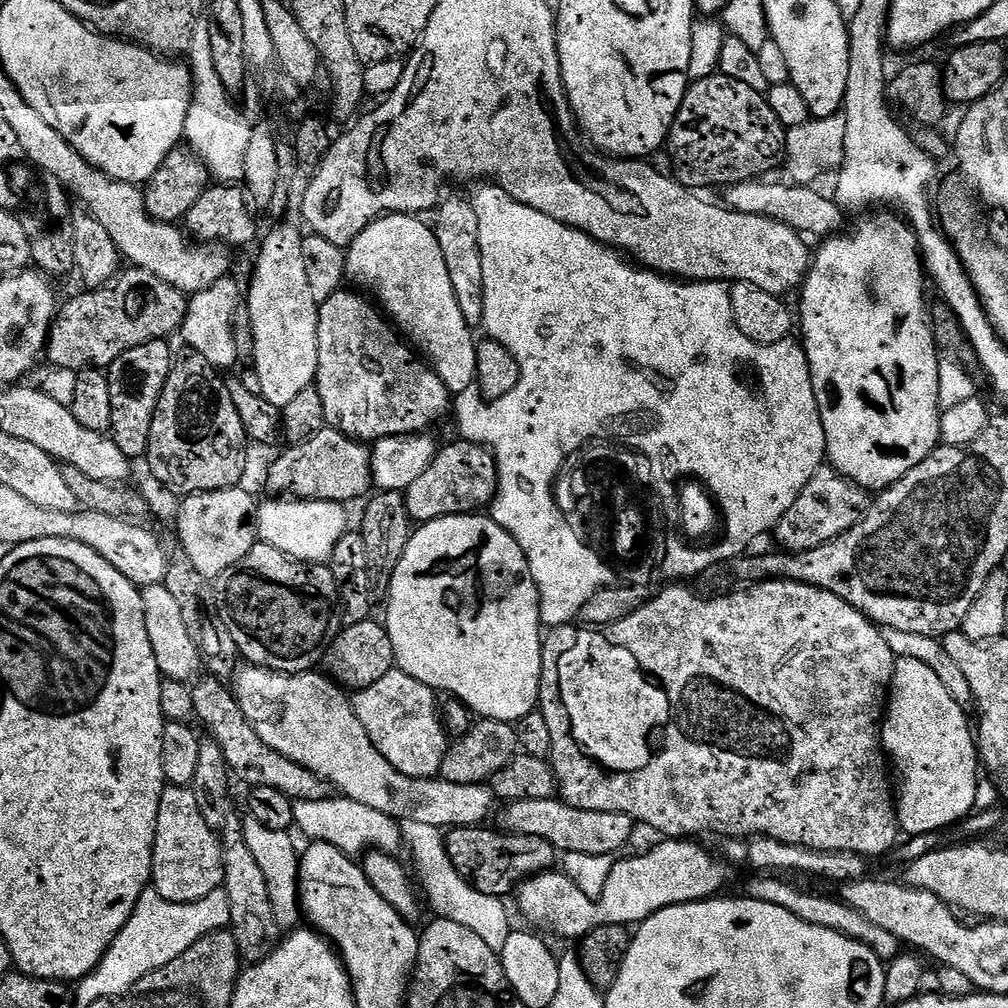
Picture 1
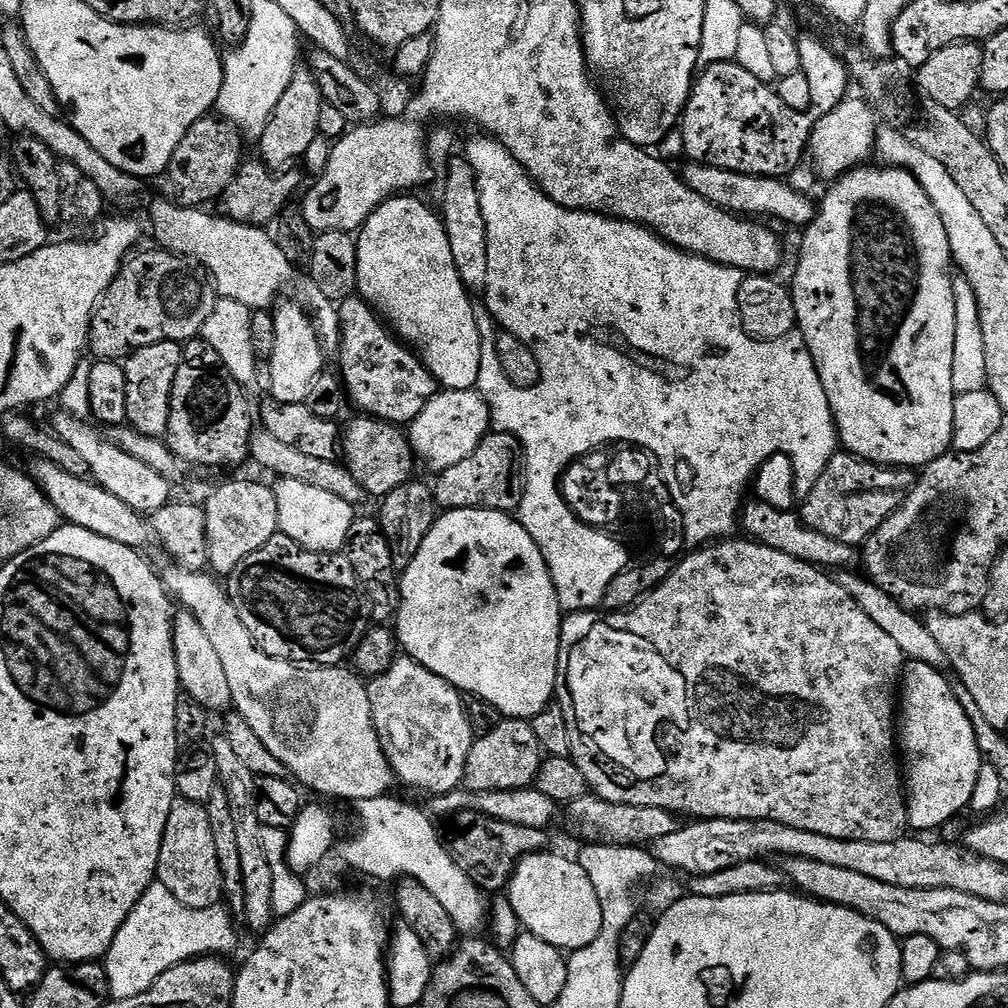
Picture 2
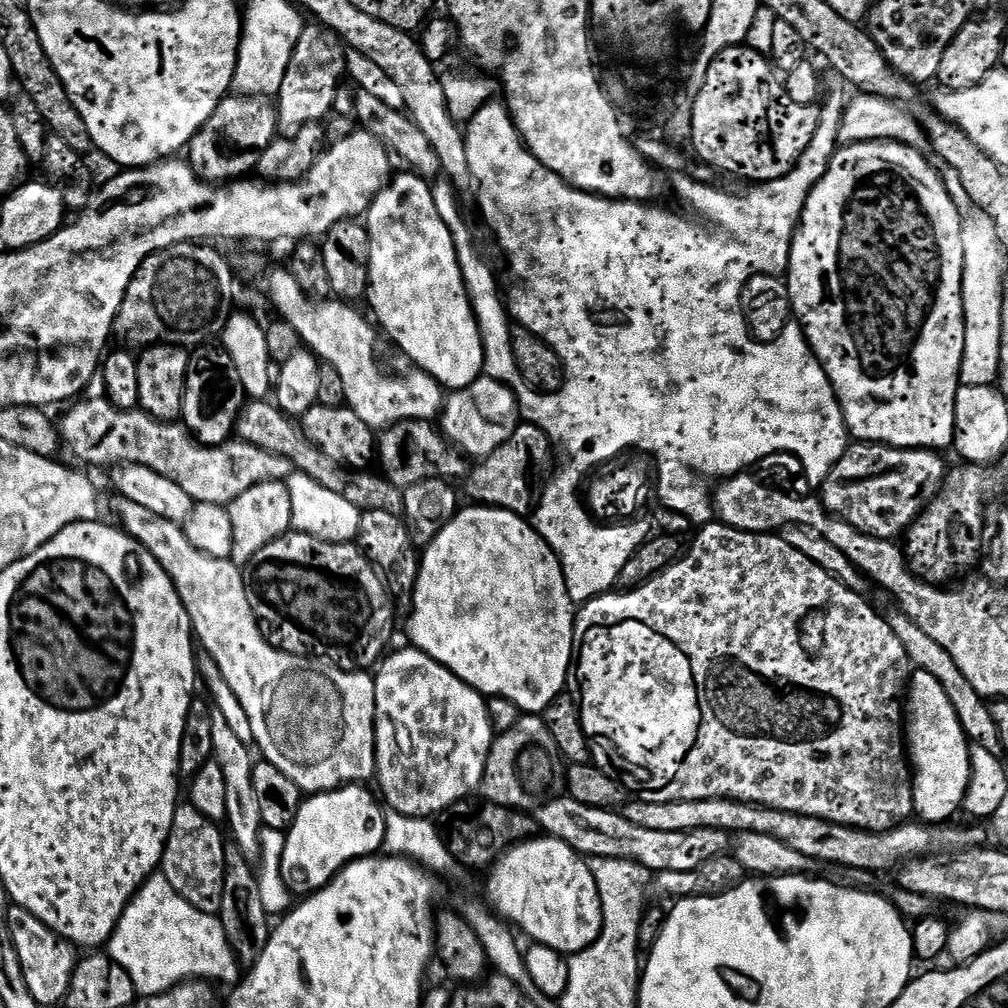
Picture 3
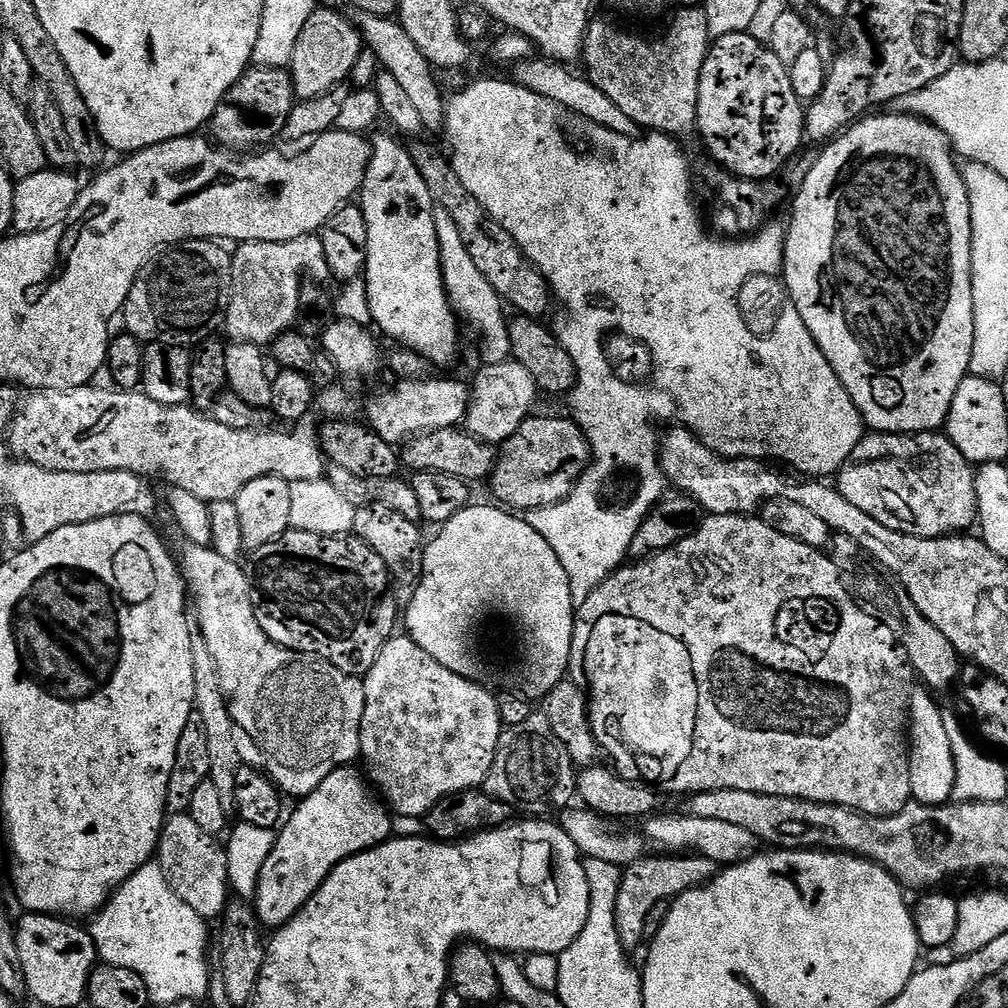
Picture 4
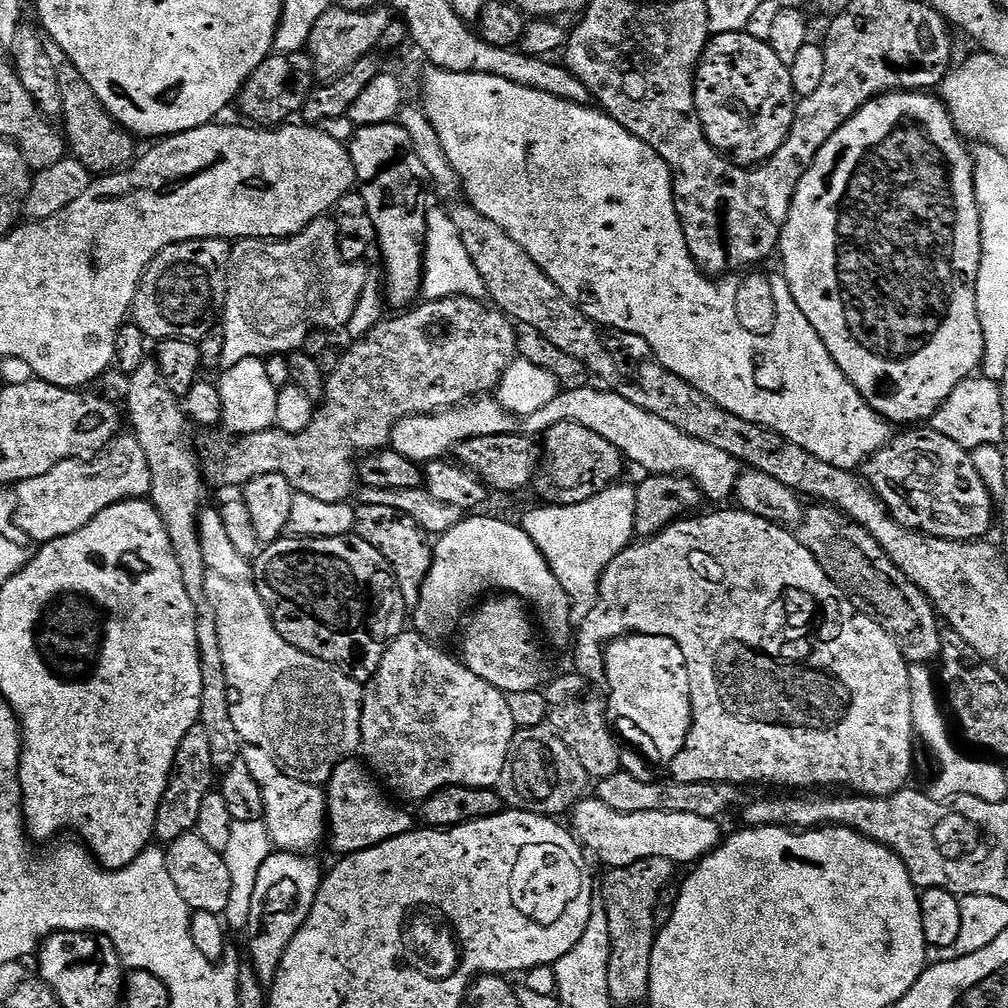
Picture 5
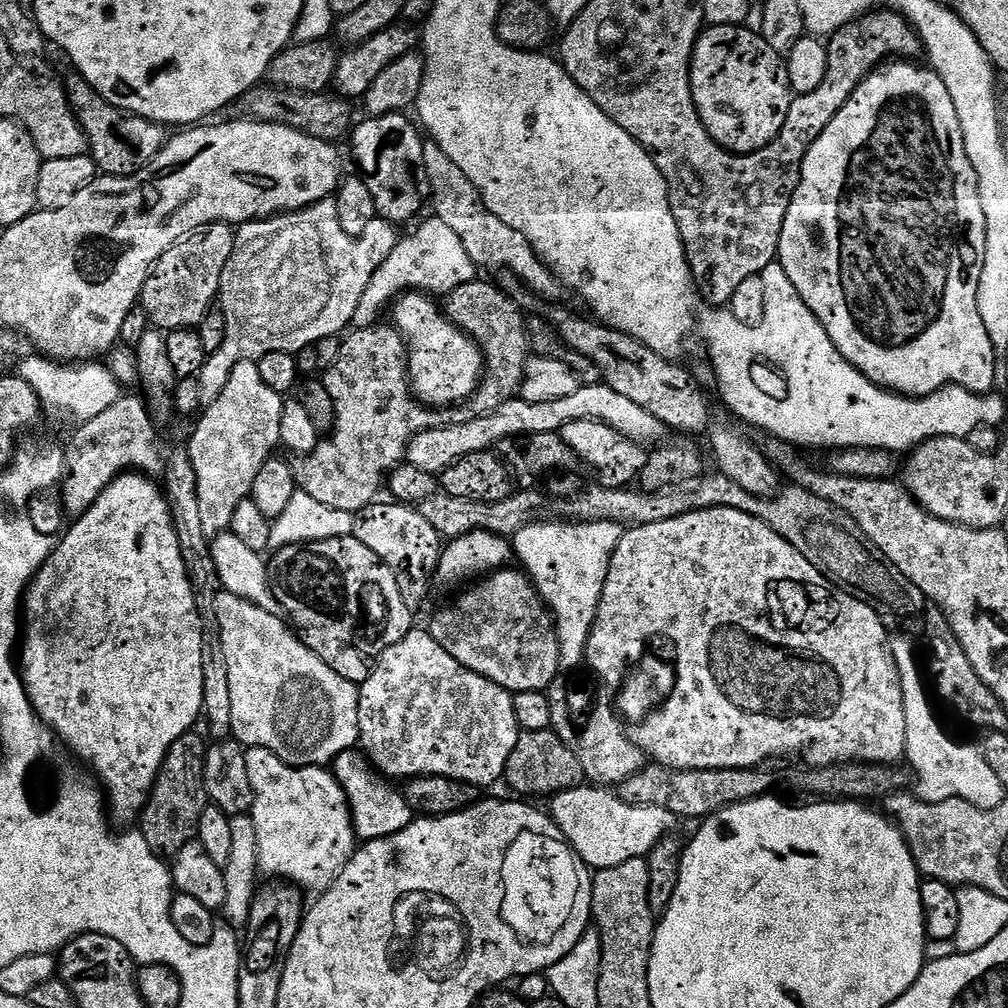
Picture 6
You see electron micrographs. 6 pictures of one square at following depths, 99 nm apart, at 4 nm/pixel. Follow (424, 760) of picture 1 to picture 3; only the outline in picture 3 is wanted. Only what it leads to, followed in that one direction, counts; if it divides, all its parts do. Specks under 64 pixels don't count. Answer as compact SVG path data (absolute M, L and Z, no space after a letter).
M405 646L401 652L396 652L393 656L391 654L385 655L375 669L374 679L376 682L376 689L374 690L374 698L376 699L376 743L374 745L376 762L374 765L374 780L375 783L380 783L381 793L379 792L379 795L382 797L383 803L391 811L403 816L435 818L440 813L447 812L452 805L469 799L479 789L486 758L492 749L492 741L494 739L491 720L488 717L488 700L481 696L480 693L475 692L466 682L459 680L450 670L446 670L446 666L434 662L434 658L430 658L425 652L420 652L411 646Z

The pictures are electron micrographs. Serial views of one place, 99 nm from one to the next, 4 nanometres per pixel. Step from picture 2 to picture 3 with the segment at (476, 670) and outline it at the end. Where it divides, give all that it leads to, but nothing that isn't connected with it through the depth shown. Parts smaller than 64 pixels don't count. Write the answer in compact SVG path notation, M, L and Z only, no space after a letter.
M468 506L465 512L460 512L432 541L428 544L428 549L422 552L419 557L420 561L420 573L416 579L416 586L412 589L412 595L410 597L410 605L412 604L412 613L408 616L408 636L410 639L411 647L418 649L420 652L425 652L430 658L434 658L434 662L438 662L442 666L446 666L446 670L450 670L455 674L459 680L466 682L474 689L475 692L480 693L485 698L500 697L502 699L508 699L524 714L543 714L545 710L550 706L550 702L554 702L556 697L561 695L565 691L564 683L570 680L570 673L574 668L574 649L576 643L574 642L574 634L576 633L576 614L578 611L577 605L573 604L570 598L570 590L566 590L566 578L564 577L564 567L560 565L560 559L554 554L554 550L547 544L545 540L540 537L539 532L536 531L535 527L525 517L517 516L514 512L507 512L501 508L489 508L487 506Z

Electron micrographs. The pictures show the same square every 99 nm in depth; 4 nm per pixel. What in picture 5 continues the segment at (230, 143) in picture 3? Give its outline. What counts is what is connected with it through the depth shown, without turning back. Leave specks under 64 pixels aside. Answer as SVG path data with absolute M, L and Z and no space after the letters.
M307 51L273 54L262 61L258 70L250 74L238 97L240 112L245 121L261 128L276 128L293 119L292 112L303 109L306 98L314 87L312 57Z

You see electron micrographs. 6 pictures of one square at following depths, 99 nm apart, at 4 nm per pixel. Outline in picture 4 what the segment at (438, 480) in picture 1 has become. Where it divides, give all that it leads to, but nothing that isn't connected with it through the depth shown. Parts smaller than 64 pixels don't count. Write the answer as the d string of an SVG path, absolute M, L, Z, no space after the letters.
M529 415L528 419L518 426L518 430L509 440L504 441L496 459L496 469L492 471L490 485L492 496L497 505L520 514L527 514L533 508L549 508L552 504L562 502L574 490L574 486L586 475L590 468L592 449L584 432L577 426L575 420L560 416Z

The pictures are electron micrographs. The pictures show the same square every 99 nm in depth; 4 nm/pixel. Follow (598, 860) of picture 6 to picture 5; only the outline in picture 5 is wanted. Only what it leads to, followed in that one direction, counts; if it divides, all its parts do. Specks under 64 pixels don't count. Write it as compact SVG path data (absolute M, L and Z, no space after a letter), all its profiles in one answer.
M585 798L572 809L570 819L570 828L577 841L591 855L593 852L602 863L608 864L604 866L609 869L630 866L642 858L666 858L674 866L692 866L722 843L719 823L710 818L698 818L698 814L622 814L618 810L610 810L610 806L601 800Z

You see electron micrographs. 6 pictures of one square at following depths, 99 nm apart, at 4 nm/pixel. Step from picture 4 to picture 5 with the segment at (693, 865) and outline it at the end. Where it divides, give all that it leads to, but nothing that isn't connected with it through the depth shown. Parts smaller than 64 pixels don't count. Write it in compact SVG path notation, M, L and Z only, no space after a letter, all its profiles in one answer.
M642 858L630 866L605 871L604 885L599 885L598 899L604 903L606 922L610 922L610 962L608 985L612 1001L618 1006L647 1001L650 983L652 942L657 929L652 928L652 907L660 900L660 891L672 880L674 865L666 858Z

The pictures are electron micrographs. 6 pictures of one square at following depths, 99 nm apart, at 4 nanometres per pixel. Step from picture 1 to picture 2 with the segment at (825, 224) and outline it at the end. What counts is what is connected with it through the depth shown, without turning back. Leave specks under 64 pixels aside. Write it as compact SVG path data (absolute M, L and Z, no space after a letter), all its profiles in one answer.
M688 162L685 165L685 168L682 168L684 184L690 186L690 190L694 190L694 194L702 194L702 198L706 198L706 202L732 213L733 216L743 216L745 218L768 218L764 216L773 216L774 219L781 220L784 224L793 224L797 230L811 224L812 219L816 217L818 211L817 201L815 199L812 201L810 197L803 196L798 189L791 188L787 179L774 176L751 176L750 174L742 174L734 170L722 170L718 166L697 164L695 162Z

